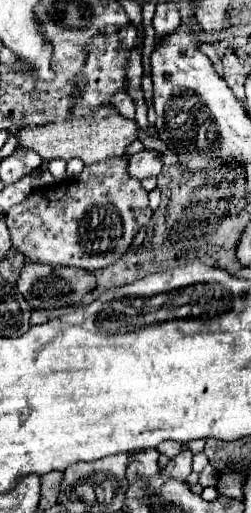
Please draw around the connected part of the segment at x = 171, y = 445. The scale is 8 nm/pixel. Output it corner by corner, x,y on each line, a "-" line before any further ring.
166,440
166,442
160,442
156,450
158,450
160,454
164,454
164,456
168,456
168,458
174,458
174,454
178,454
178,450
182,450
182,444
178,444
178,442
170,442
170,440

